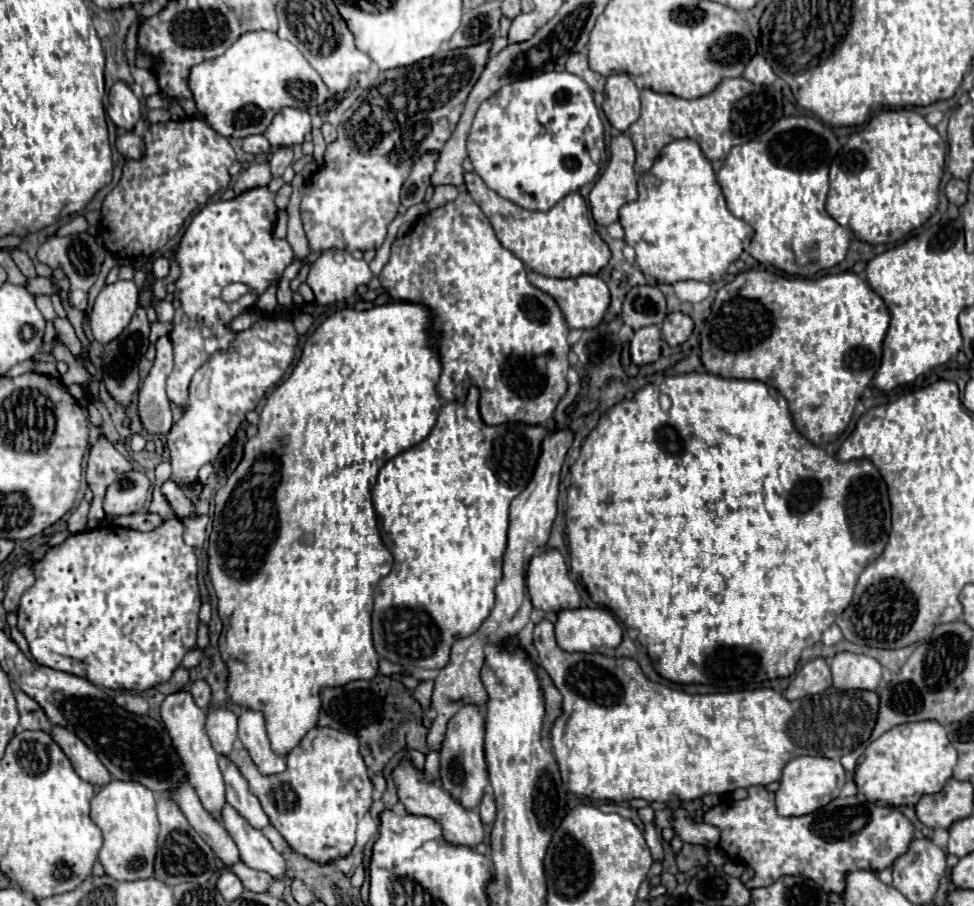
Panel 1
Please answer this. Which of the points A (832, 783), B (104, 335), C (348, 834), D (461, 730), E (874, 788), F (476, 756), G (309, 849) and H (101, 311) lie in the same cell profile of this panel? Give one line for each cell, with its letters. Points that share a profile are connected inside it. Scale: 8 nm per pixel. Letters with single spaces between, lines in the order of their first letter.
A
B H
C G
D F
E

